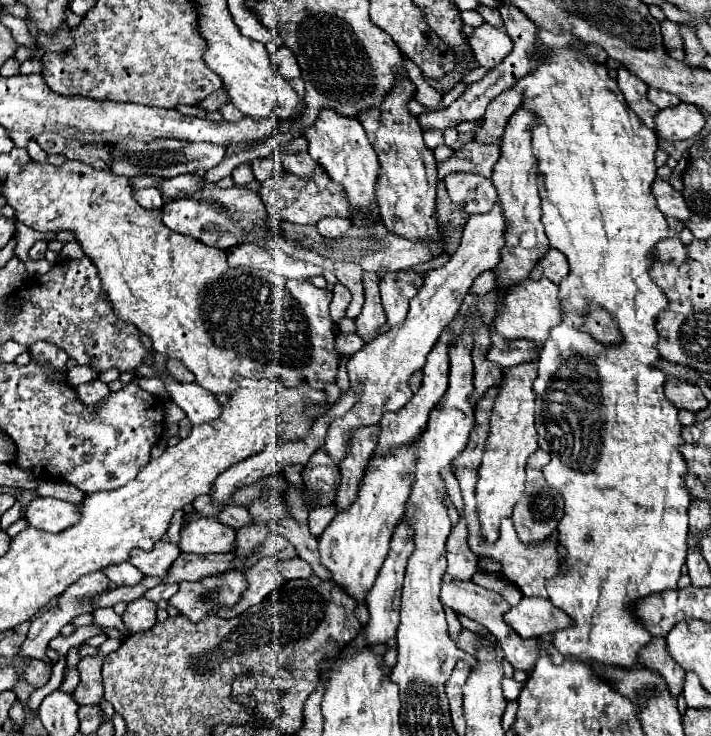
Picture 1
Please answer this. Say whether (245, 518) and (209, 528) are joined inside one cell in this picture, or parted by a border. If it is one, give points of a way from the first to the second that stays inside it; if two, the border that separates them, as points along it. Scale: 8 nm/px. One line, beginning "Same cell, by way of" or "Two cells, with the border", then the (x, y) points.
Two cells, with the border (215, 516), (221, 523), (223, 523), (223, 525), (228, 525), (229, 527), (233, 527), (233, 529), (237, 530)

